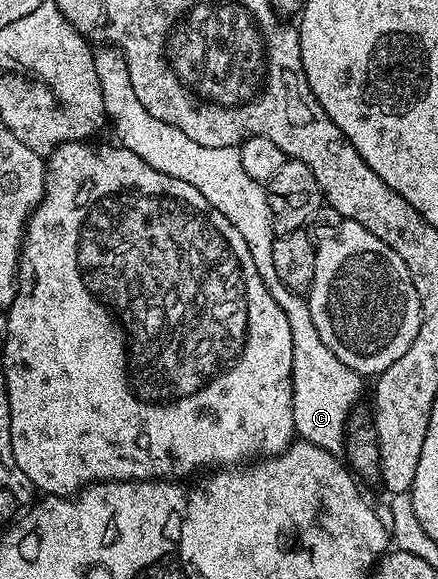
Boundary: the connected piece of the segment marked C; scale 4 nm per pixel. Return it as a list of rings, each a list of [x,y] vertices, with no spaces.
[[[98,47],[94,49],[96,75],[100,79],[100,95],[104,95],[104,111],[109,118],[109,128],[114,128],[117,144],[123,145],[132,155],[140,155],[148,167],[172,175],[172,179],[184,179],[192,183],[236,231],[248,243],[256,271],[266,284],[266,290],[276,299],[280,311],[286,316],[286,326],[292,327],[292,407],[294,408],[294,432],[324,451],[338,455],[343,452],[346,443],[346,426],[355,412],[354,404],[362,393],[363,378],[352,367],[340,363],[332,351],[328,351],[324,339],[312,323],[310,302],[301,293],[288,291],[276,275],[272,265],[271,248],[266,244],[272,240],[272,234],[266,229],[266,212],[269,211],[266,198],[267,186],[261,181],[252,179],[240,163],[238,147],[204,147],[188,139],[184,131],[156,119],[144,111],[144,103],[136,99],[136,90],[132,88],[132,79],[128,75],[128,65],[121,49],[117,47]]]

